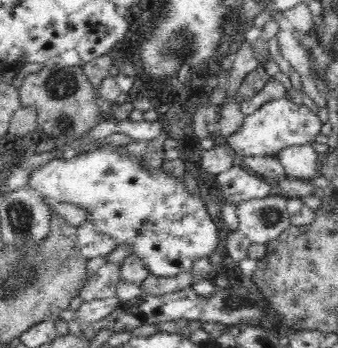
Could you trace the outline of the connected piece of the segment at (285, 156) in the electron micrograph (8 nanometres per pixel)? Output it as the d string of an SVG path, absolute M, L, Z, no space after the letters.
M311 144L285 147L275 154L291 179L310 180L317 176L317 152Z

